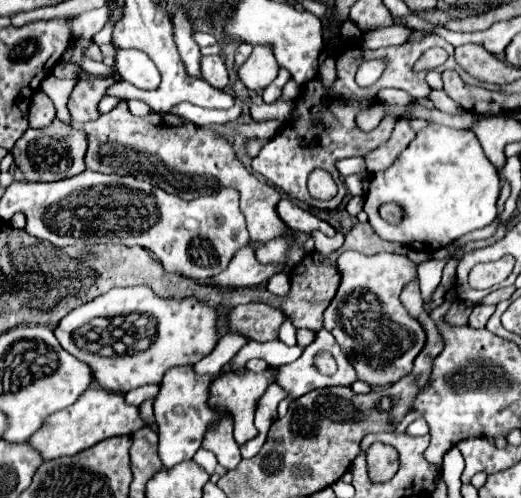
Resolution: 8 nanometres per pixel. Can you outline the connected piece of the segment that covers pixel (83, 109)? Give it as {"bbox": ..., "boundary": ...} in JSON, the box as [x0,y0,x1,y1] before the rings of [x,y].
{"bbox":[68,76,115,122],"boundary":[[[99,76],[95,80],[79,80],[77,86],[71,92],[68,101],[68,110],[75,120],[91,122],[99,118],[99,102],[105,96],[105,90],[115,84],[115,78],[111,76]]]}

